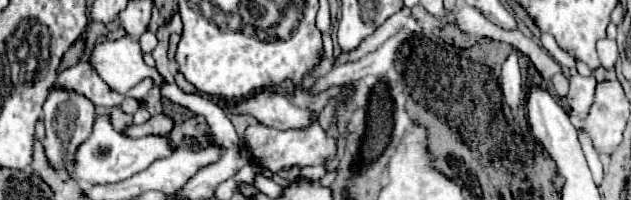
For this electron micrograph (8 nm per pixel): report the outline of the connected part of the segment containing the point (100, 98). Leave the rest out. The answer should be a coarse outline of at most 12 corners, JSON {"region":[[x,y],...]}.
{"region":[[89,62],[57,74],[51,90],[73,90],[97,106],[119,106]]}

